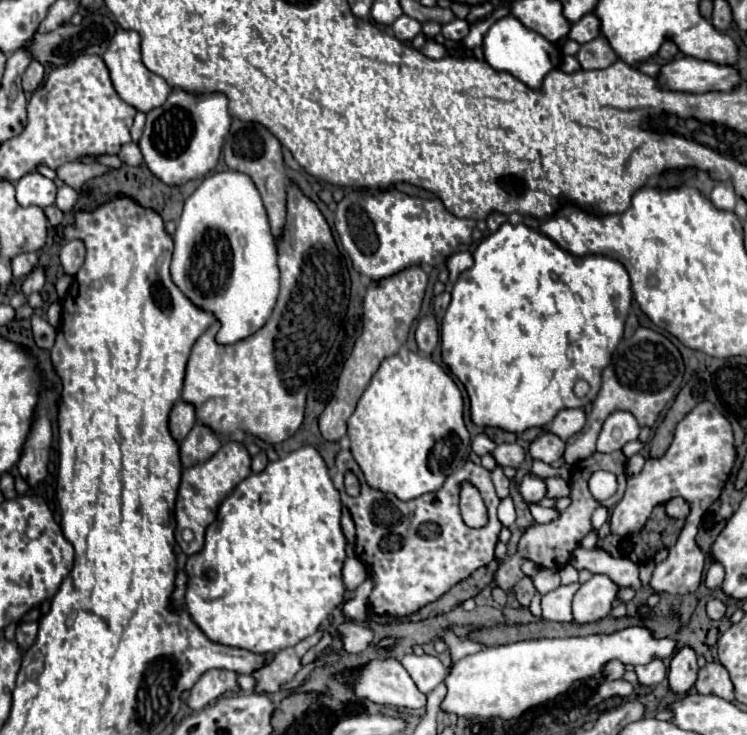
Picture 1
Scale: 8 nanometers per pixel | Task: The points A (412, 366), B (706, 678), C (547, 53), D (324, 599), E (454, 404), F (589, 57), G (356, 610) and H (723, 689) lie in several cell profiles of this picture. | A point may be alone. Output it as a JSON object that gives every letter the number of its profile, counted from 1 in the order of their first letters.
{"A":1,"B":2,"C":3,"D":4,"E":1,"F":5,"G":6,"H":2}

